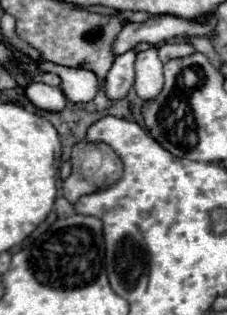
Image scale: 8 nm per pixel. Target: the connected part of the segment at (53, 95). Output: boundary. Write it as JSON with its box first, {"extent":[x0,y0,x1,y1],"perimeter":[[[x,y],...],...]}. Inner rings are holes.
{"extent":[26,83,66,111],"perimeter":[[[30,83],[26,87],[26,97],[40,109],[46,111],[62,111],[66,105],[64,91],[60,87],[50,87],[46,83]]]}

